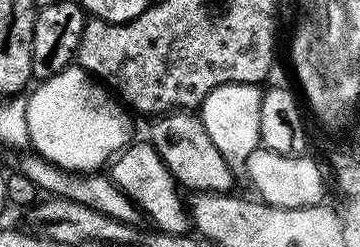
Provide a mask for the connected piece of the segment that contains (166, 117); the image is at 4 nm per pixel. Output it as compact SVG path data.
M172 110L160 115L151 128L149 142L161 154L165 166L173 174L175 183L184 189L201 192L230 193L231 172L227 160L209 138L200 117L191 110Z

